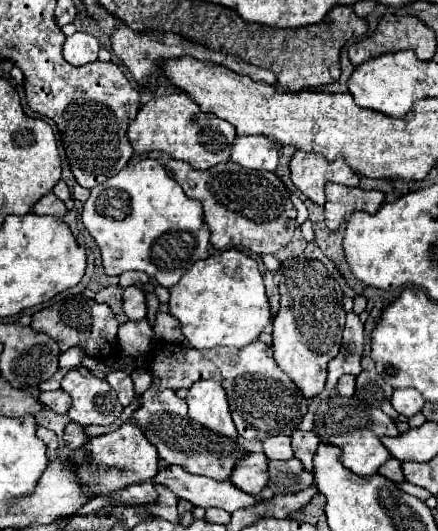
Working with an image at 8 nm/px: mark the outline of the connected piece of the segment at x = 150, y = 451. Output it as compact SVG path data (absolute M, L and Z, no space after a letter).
M124 422L118 430L94 436L82 444L82 448L68 454L68 464L74 468L74 476L80 480L82 496L110 496L132 484L152 480L158 474L158 452L156 448L138 432L134 422Z

